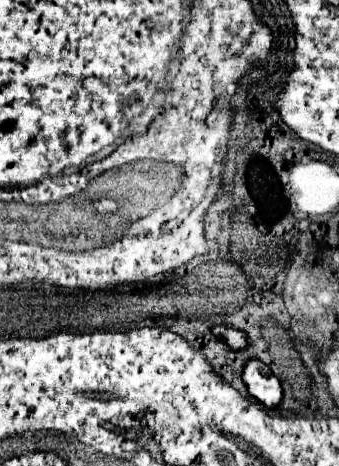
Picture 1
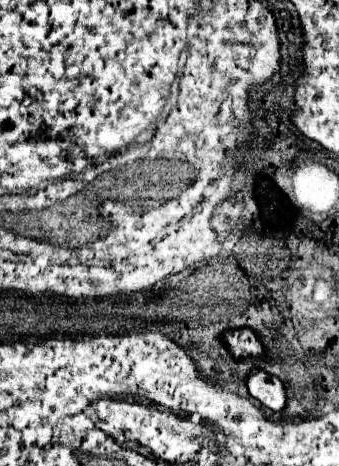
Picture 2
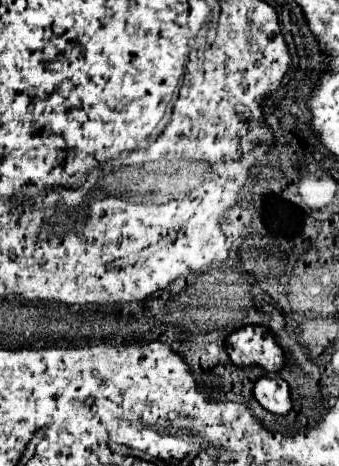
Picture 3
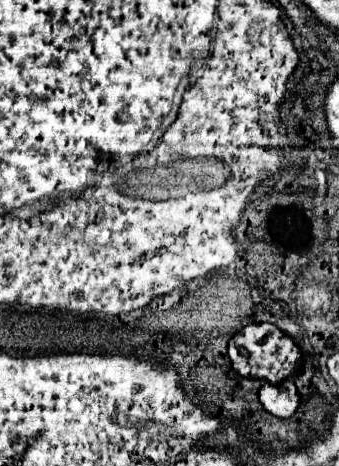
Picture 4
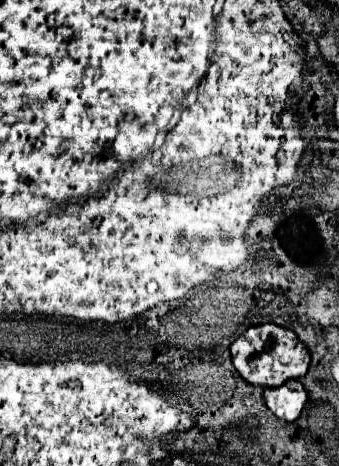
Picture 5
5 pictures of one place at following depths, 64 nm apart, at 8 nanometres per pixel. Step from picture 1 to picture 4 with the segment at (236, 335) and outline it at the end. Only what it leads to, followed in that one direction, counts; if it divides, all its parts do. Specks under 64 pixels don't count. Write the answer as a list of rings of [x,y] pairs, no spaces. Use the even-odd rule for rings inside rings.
[[[248,324],[228,342],[228,356],[234,370],[246,378],[260,378],[270,384],[278,384],[288,378],[300,366],[300,348],[274,324]]]

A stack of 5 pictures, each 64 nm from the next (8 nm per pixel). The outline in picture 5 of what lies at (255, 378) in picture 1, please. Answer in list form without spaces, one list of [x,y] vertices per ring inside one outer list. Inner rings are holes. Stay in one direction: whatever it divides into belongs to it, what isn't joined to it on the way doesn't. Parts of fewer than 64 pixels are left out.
[[[288,380],[278,388],[266,388],[262,396],[270,412],[286,422],[294,422],[308,400],[308,394],[298,380]]]

